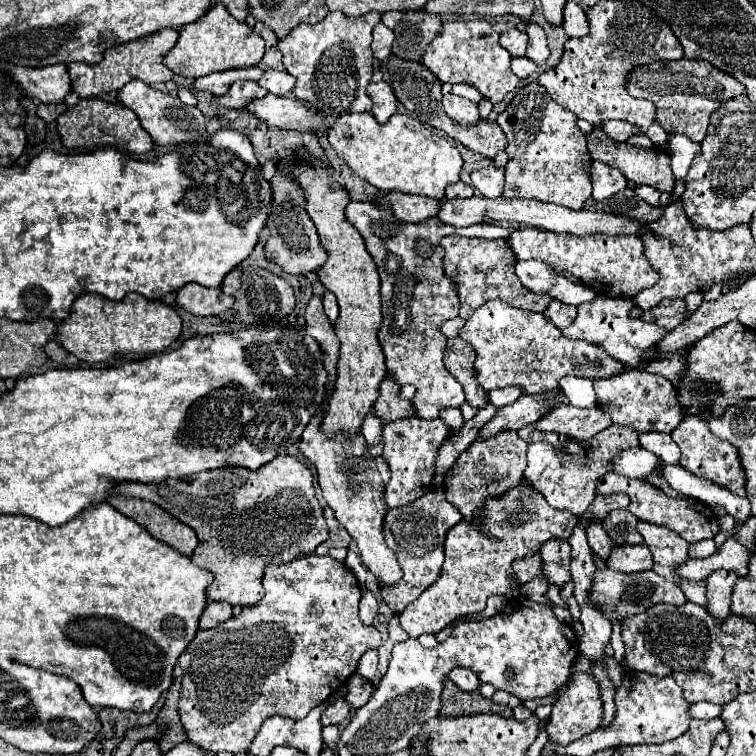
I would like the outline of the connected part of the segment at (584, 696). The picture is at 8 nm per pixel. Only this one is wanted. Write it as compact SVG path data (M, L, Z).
M582 674L582 676L572 676L566 692L554 702L552 714L546 726L546 732L554 744L568 746L570 742L594 732L604 716L604 704L600 696L600 684L594 674Z

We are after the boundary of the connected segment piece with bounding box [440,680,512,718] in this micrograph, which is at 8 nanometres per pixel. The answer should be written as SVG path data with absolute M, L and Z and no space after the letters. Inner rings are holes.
M452 680L444 682L440 716L456 718L456 716L482 714L482 712L494 712L494 714L500 714L500 716L506 716L506 718L512 716L510 708L496 706L492 700L484 698L480 692L464 692Z

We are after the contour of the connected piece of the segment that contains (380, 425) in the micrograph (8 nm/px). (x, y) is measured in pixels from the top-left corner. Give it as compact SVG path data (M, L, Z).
M368 412L366 418L362 420L362 428L360 432L364 434L366 442L368 442L368 450L374 454L374 456L380 456L382 454L382 430L384 430L384 422L382 418L378 418L374 412Z

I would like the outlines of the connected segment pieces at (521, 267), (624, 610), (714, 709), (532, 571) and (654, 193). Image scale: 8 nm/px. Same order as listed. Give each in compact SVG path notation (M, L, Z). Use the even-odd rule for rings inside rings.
M518 260L516 276L528 290L548 292L564 304L578 306L584 302L592 302L596 298L596 292L592 288L588 288L580 282L572 282L572 280L564 278L562 274L556 274L554 270L548 270L548 266L544 266L544 262Z
M606 568L606 570L600 570L600 572L596 570L594 572L592 600L596 600L596 604L604 608L604 612L608 614L610 620L614 620L614 618L624 620L626 616L644 612L646 608L650 608L654 604L660 604L660 602L680 606L680 604L686 602L686 596L682 594L680 586L676 586L676 582L668 582L662 576L654 574L652 570L636 572L636 574L620 574L620 572L614 572L614 570ZM614 610L616 610L618 616L614 616Z
M698 702L698 704L692 704L692 706L690 706L692 718L704 718L704 720L710 720L710 718L718 718L720 712L722 712L722 706L708 704L708 702Z
M540 552L532 554L532 556L526 556L522 560L516 560L512 564L516 576L520 582L528 582L532 578L536 578L540 572L542 572L542 558L540 558Z
M636 186L634 188L634 192L642 198L642 200L646 200L648 204L652 204L652 206L658 206L658 198L660 198L660 192L656 190L656 188L652 188L652 186Z

